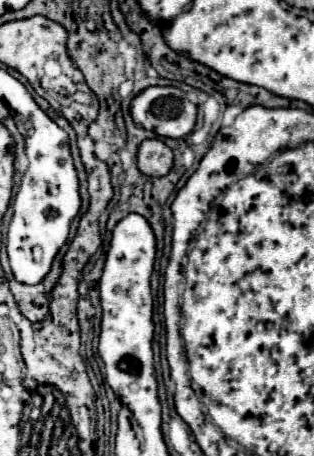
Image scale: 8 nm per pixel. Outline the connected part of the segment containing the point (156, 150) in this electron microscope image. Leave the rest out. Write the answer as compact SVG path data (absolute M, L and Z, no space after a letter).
M149 139L139 145L137 167L147 177L163 177L173 165L173 151L159 139Z

